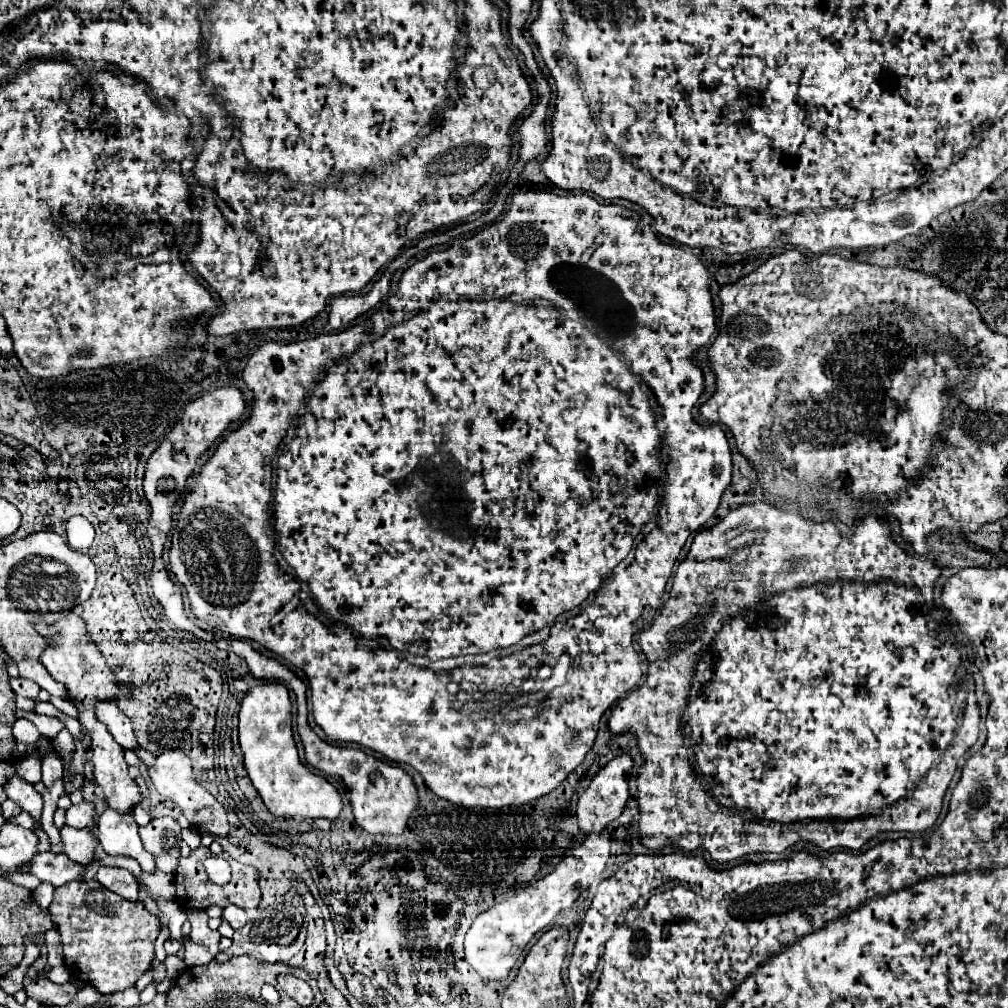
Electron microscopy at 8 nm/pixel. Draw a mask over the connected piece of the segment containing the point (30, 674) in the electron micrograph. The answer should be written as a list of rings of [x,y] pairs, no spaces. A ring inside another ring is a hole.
[[[23,659],[23,661],[19,661],[19,673],[21,673],[23,679],[35,681],[47,693],[57,695],[57,697],[61,697],[65,701],[71,701],[71,695],[67,695],[67,689],[63,687],[63,683],[55,681],[39,661],[35,661],[35,659]]]

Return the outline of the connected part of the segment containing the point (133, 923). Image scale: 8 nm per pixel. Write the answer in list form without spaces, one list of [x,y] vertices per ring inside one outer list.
[[[65,883],[55,889],[53,903],[49,905],[51,921],[61,935],[65,967],[73,979],[93,985],[103,995],[119,993],[135,985],[155,961],[153,943],[161,931],[159,919],[143,903],[115,895],[115,907],[109,907],[109,899],[113,897],[79,891],[79,883]]]

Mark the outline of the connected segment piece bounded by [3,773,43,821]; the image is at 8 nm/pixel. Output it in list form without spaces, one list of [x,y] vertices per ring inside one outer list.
[[[17,773],[11,775],[7,779],[7,783],[3,785],[5,787],[5,793],[11,801],[15,801],[21,809],[29,811],[33,819],[41,819],[41,807],[43,807],[43,799],[41,795],[33,789],[31,783],[27,783],[25,779],[21,779]]]

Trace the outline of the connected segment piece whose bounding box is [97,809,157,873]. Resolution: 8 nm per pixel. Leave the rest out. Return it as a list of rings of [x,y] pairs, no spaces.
[[[105,809],[105,813],[97,819],[97,833],[99,833],[99,843],[103,845],[107,855],[133,857],[137,859],[143,871],[147,873],[157,871],[153,855],[143,847],[139,839],[133,815],[121,815],[117,811]]]

